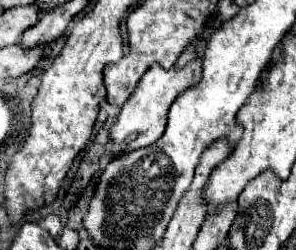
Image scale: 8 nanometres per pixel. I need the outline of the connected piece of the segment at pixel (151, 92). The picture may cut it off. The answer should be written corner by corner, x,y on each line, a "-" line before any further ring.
192,61
192,65
186,65
184,69
168,69
168,71
162,69
160,65
152,65
136,85
132,97
122,105
116,123
110,127
110,139
114,143
124,143
130,135
136,135
134,141
126,143
124,151
134,151
158,141
166,129
166,115
172,101
180,93
196,85
200,81
200,73
202,73
202,61

